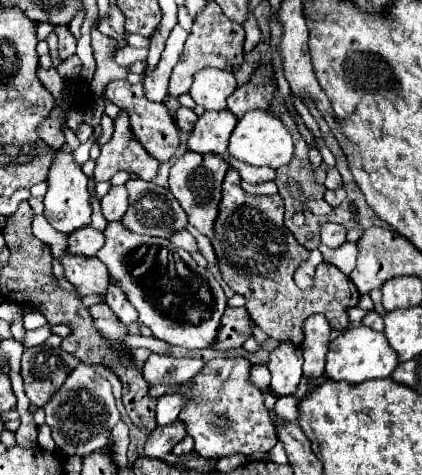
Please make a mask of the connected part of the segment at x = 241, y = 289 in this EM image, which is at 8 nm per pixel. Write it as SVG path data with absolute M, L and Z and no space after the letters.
M229 169L223 179L219 215L213 227L211 245L217 255L217 267L223 281L239 295L245 297L245 307L253 321L273 339L301 345L303 323L311 315L325 315L333 331L349 327L347 309L359 301L359 291L353 281L331 263L317 265L315 283L311 289L301 291L293 285L293 269L309 257L309 251L297 243L293 233L283 225L283 201L279 195L251 195L241 189L241 177Z

